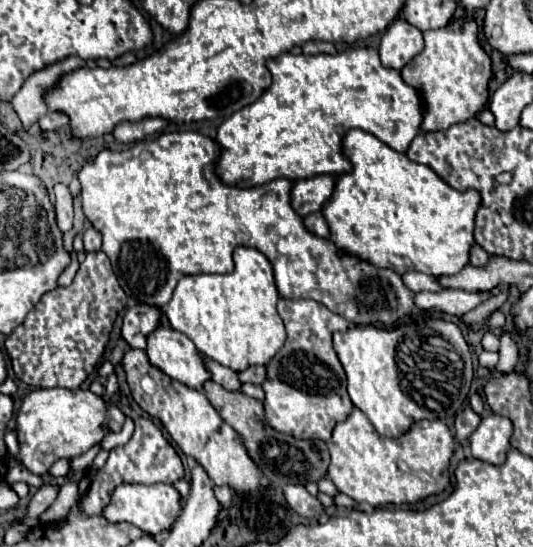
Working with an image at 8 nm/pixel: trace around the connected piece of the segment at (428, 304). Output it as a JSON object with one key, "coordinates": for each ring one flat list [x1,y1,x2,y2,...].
{"coordinates":[[442,290,442,292,416,292,414,294,414,304,418,310,428,310,428,312,438,312,438,314,454,314,462,316,476,308,480,302,488,300,490,296,498,294,500,290,492,290,488,294,468,294,462,290]]}

